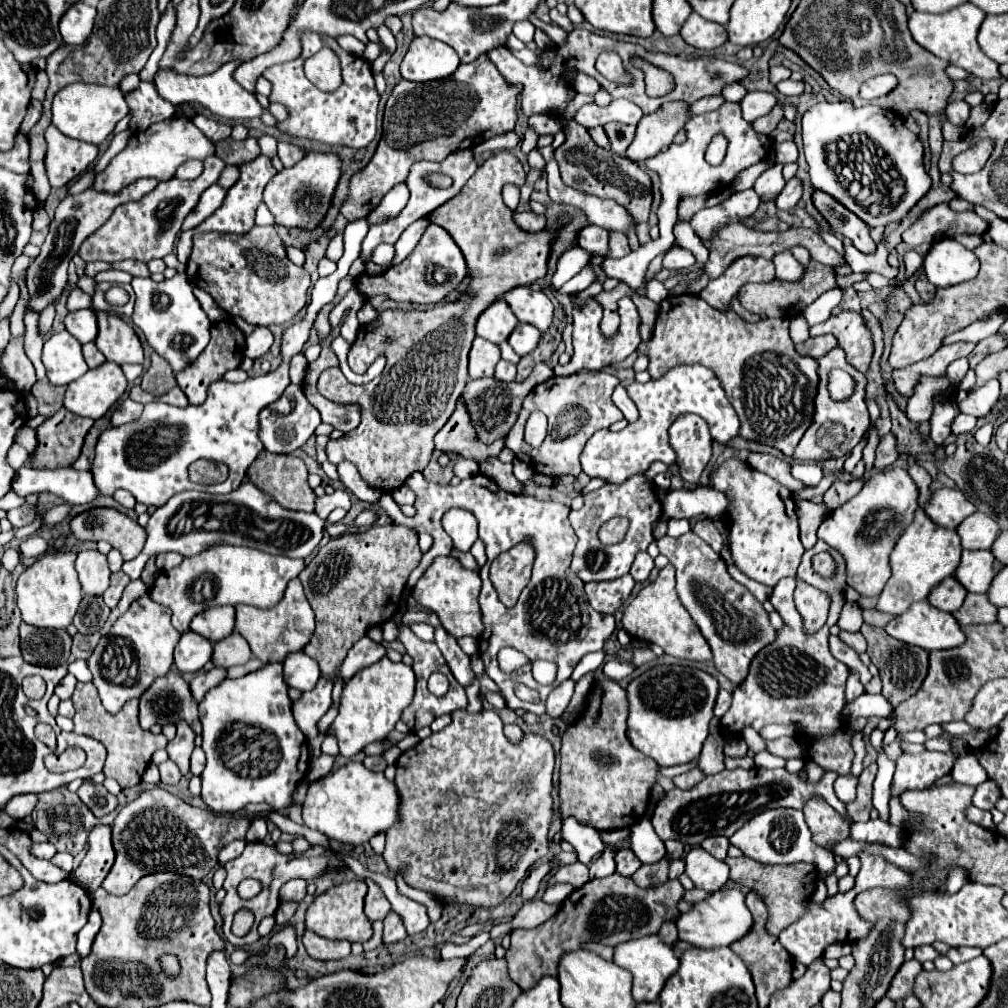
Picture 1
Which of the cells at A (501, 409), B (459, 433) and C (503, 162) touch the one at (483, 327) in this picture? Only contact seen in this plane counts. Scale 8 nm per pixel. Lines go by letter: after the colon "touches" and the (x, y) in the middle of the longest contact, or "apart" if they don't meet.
A: apart
B: apart
C: touches (482, 312)

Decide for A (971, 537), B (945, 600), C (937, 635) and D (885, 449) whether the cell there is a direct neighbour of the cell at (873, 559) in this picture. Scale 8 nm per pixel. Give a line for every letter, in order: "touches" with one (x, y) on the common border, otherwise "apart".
A: apart
B: apart
C: apart
D: touches (885, 469)

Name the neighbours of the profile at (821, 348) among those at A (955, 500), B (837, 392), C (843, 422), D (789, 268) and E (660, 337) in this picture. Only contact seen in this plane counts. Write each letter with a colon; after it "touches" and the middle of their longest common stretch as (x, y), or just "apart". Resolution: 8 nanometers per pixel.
A: apart
B: apart
C: touches (826, 354)
D: apart
E: touches (802, 355)

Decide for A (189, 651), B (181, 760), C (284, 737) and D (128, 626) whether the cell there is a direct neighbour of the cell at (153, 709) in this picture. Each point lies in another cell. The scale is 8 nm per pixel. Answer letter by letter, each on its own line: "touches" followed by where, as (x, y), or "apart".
A: touches (178, 670)
B: touches (188, 724)
C: touches (199, 718)
D: touches (153, 681)

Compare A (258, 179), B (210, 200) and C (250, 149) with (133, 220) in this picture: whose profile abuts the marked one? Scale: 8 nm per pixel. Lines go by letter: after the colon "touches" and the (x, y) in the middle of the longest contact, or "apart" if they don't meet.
A: touches (176, 240)
B: touches (196, 204)
C: touches (221, 159)

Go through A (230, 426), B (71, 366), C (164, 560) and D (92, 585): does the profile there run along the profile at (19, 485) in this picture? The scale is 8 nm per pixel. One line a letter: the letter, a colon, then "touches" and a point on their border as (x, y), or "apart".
A: touches (94, 481)
B: apart
C: apart
D: apart

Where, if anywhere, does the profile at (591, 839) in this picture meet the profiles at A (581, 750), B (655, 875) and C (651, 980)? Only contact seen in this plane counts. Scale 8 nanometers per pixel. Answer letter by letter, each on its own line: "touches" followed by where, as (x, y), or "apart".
A: touches (581, 823)
B: apart
C: apart

